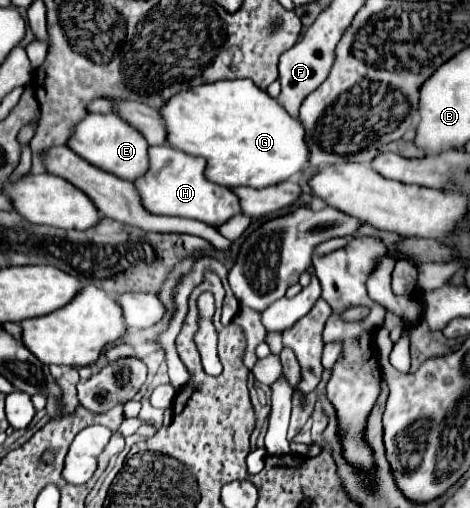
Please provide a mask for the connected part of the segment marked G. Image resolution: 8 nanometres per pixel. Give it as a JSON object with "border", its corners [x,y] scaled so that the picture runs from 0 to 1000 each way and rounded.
{"border":[[[532,156],[502,159],[460,159],[447,167],[426,167],[396,183],[366,191],[340,222],[353,238],[357,281],[400,305],[421,305],[443,317],[438,348],[464,364],[481,368],[574,368],[613,356],[621,344],[643,341],[647,325],[660,317],[660,289],[651,281],[651,254],[638,234],[621,230],[587,195],[579,195],[562,175],[553,175]]]}

